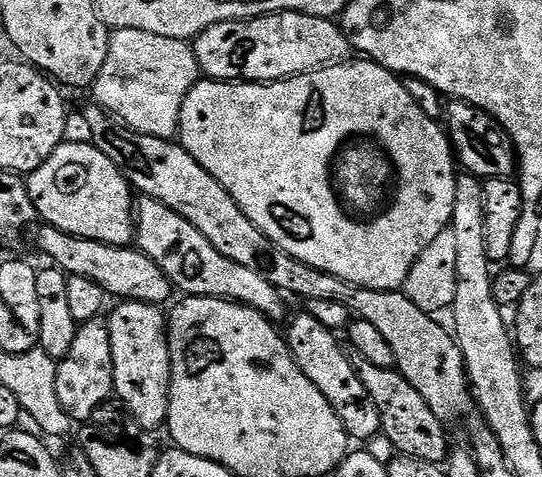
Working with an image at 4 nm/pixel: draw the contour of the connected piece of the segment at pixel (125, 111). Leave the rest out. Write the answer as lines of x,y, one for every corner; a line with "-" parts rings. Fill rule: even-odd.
116,29
110,34
107,61
103,61
103,69
99,69
99,77
93,83
91,94
97,98
94,99
96,106
109,112
118,123
124,123
139,133
173,139
181,126
183,101
201,78
201,67
192,46
186,40
159,37
159,33
147,33
143,29

